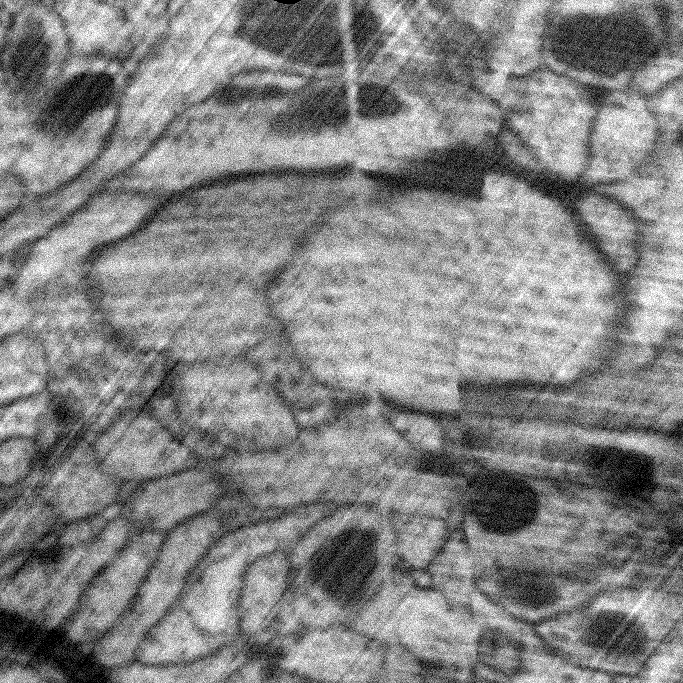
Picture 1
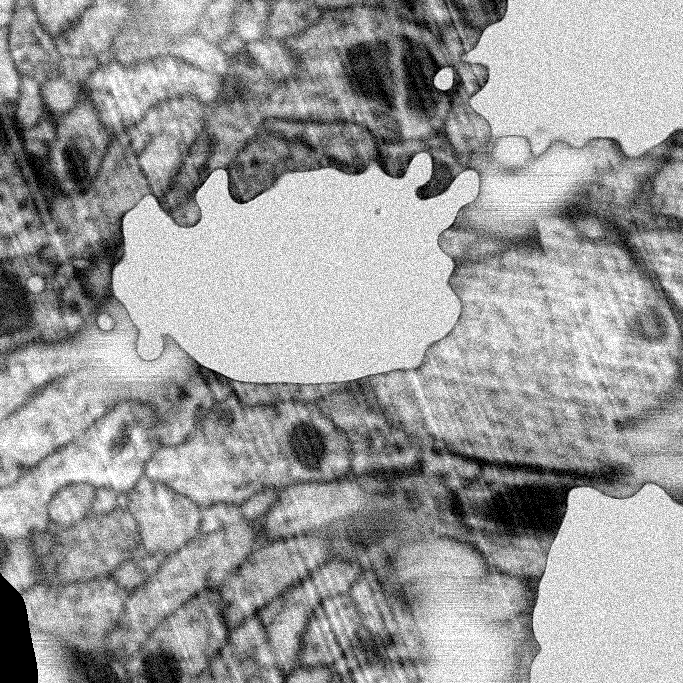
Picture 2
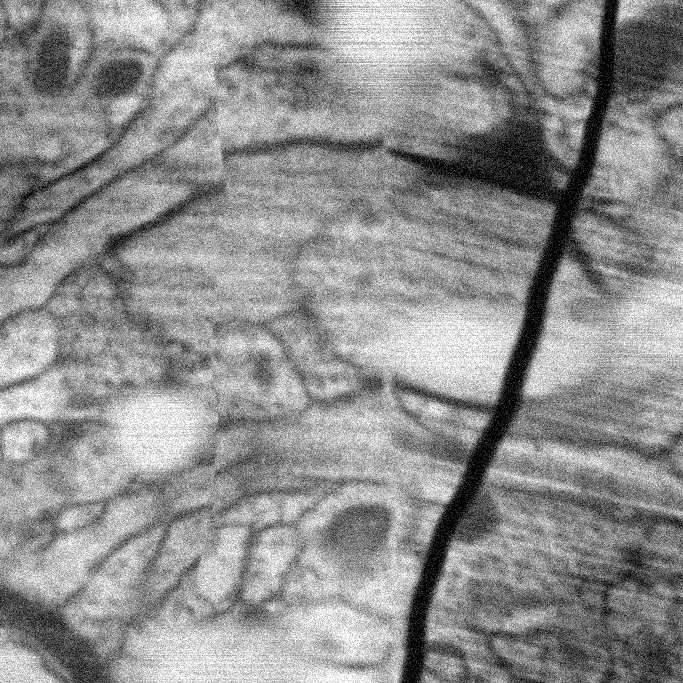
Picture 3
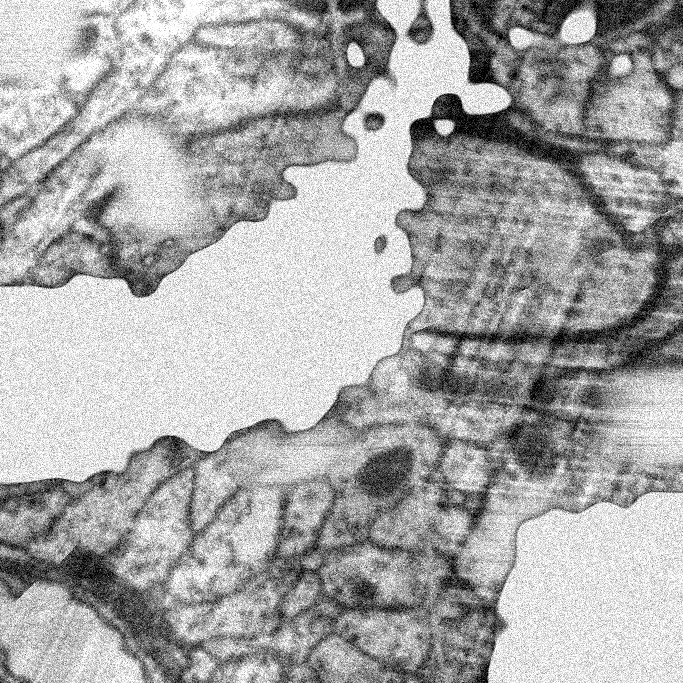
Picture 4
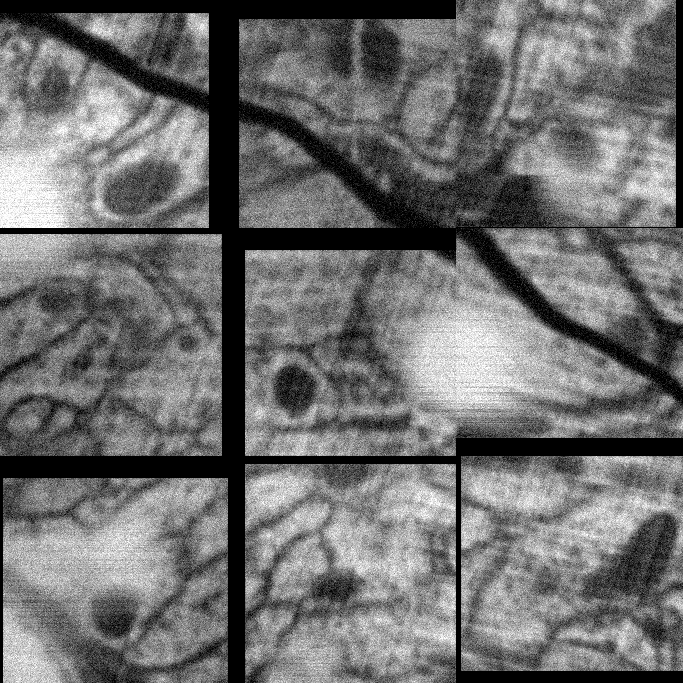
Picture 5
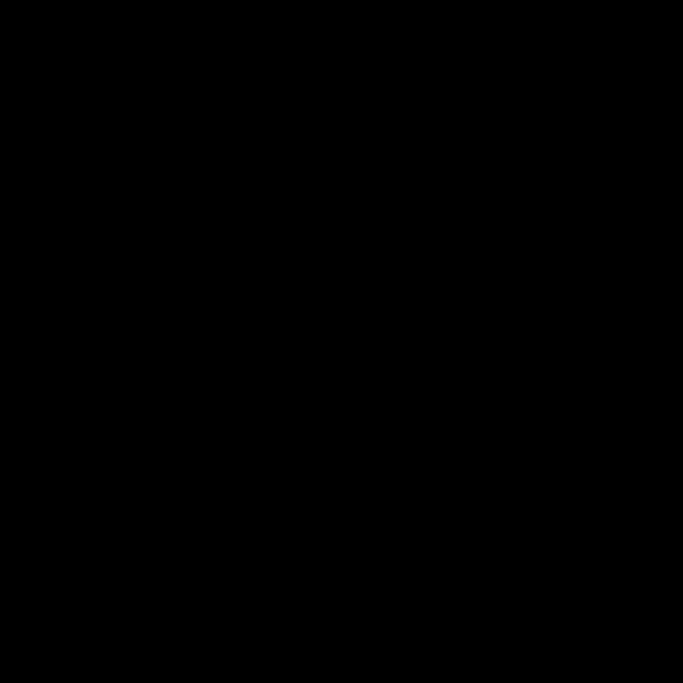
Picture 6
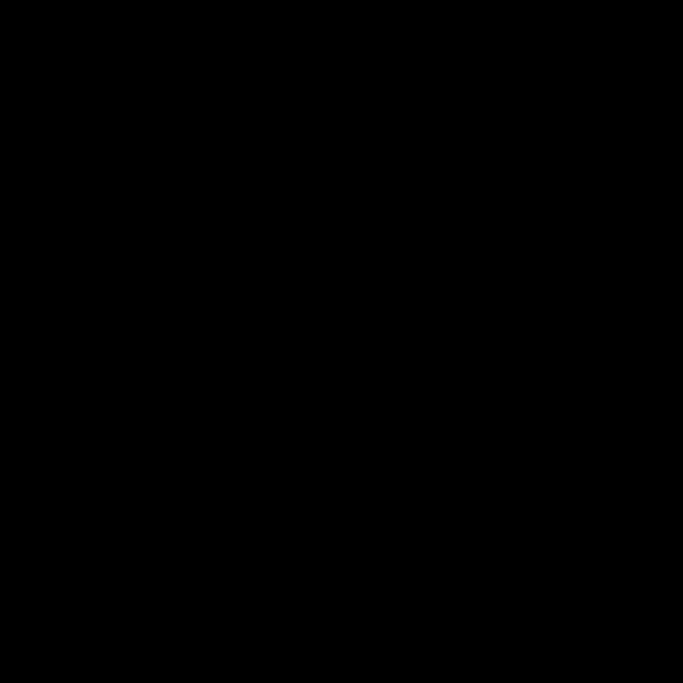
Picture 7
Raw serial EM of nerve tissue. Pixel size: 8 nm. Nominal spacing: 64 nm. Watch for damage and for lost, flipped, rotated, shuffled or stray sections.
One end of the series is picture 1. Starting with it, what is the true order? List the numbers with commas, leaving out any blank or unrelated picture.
1, 3, 4, 2, 5

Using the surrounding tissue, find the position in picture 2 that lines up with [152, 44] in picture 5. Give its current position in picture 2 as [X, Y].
[226, 84]

